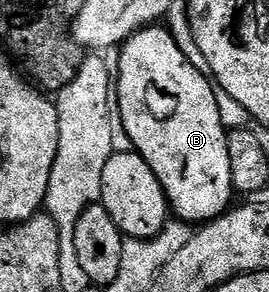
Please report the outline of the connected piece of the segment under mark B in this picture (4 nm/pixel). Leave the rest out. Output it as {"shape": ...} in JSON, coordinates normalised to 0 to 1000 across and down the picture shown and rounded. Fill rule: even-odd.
{"shape":[[[569,82],[494,116],[442,161],[446,264],[428,271],[439,315],[428,360],[454,384],[468,466],[483,466],[502,524],[558,562],[587,630],[625,675],[636,729],[673,760],[762,767],[796,757],[866,702],[870,654],[855,603],[851,449],[825,425],[810,353],[796,342],[766,260],[677,192],[677,164],[647,151],[647,123],[606,86]]]}

